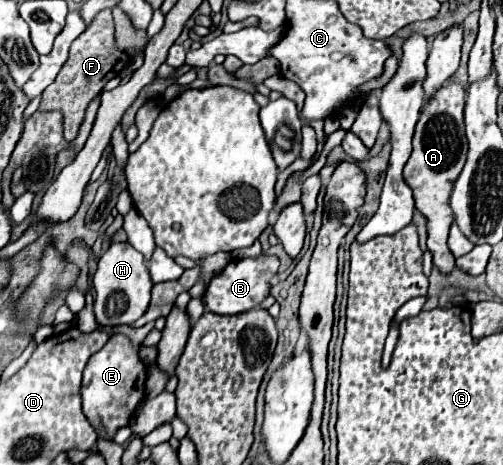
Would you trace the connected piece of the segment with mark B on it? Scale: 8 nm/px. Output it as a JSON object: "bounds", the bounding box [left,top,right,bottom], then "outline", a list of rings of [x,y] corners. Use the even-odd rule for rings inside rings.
{"bounds":[203,255,279,315],"outline":[[[259,255],[255,259],[235,259],[231,261],[213,281],[209,283],[203,303],[211,313],[217,315],[237,315],[243,311],[251,311],[259,307],[259,303],[269,295],[269,283],[273,275],[277,275],[279,269],[279,259],[277,257],[267,257]]]}

